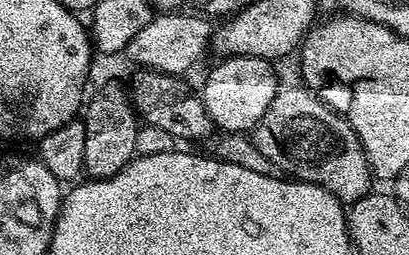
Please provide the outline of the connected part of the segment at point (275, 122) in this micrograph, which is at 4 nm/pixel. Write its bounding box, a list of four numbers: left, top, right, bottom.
[251,87,375,206]

